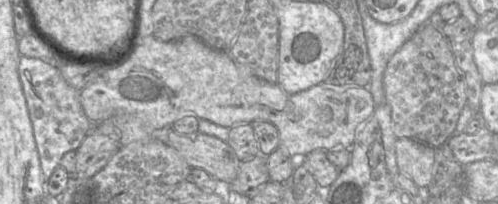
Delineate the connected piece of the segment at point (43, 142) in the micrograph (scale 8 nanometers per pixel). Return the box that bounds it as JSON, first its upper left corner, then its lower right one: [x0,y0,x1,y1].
[18,55,94,185]

